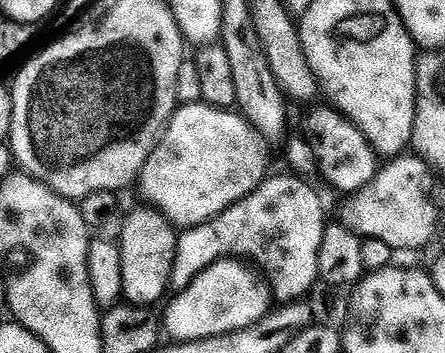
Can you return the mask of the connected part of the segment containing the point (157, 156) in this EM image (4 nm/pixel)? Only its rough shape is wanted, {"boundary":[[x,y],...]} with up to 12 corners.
{"boundary":[[182,104],[142,168],[147,205],[206,224],[264,183],[237,111]]}

